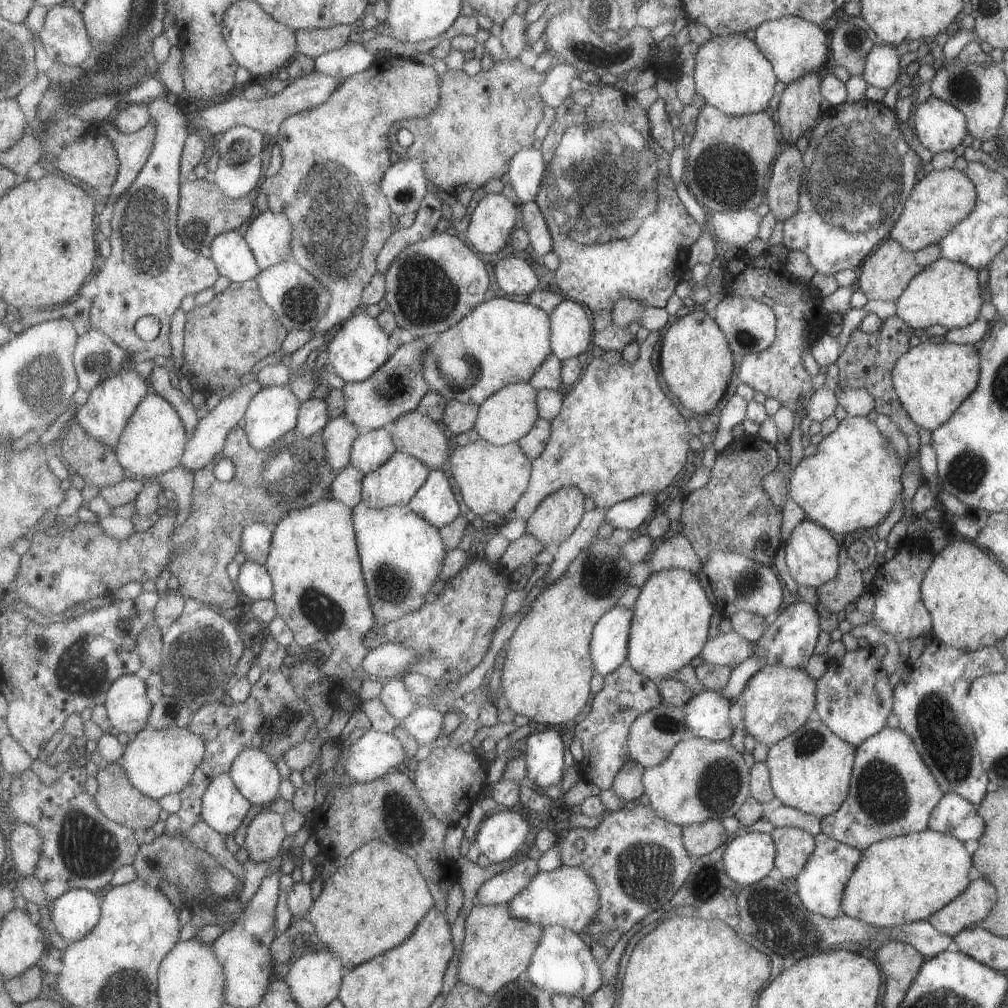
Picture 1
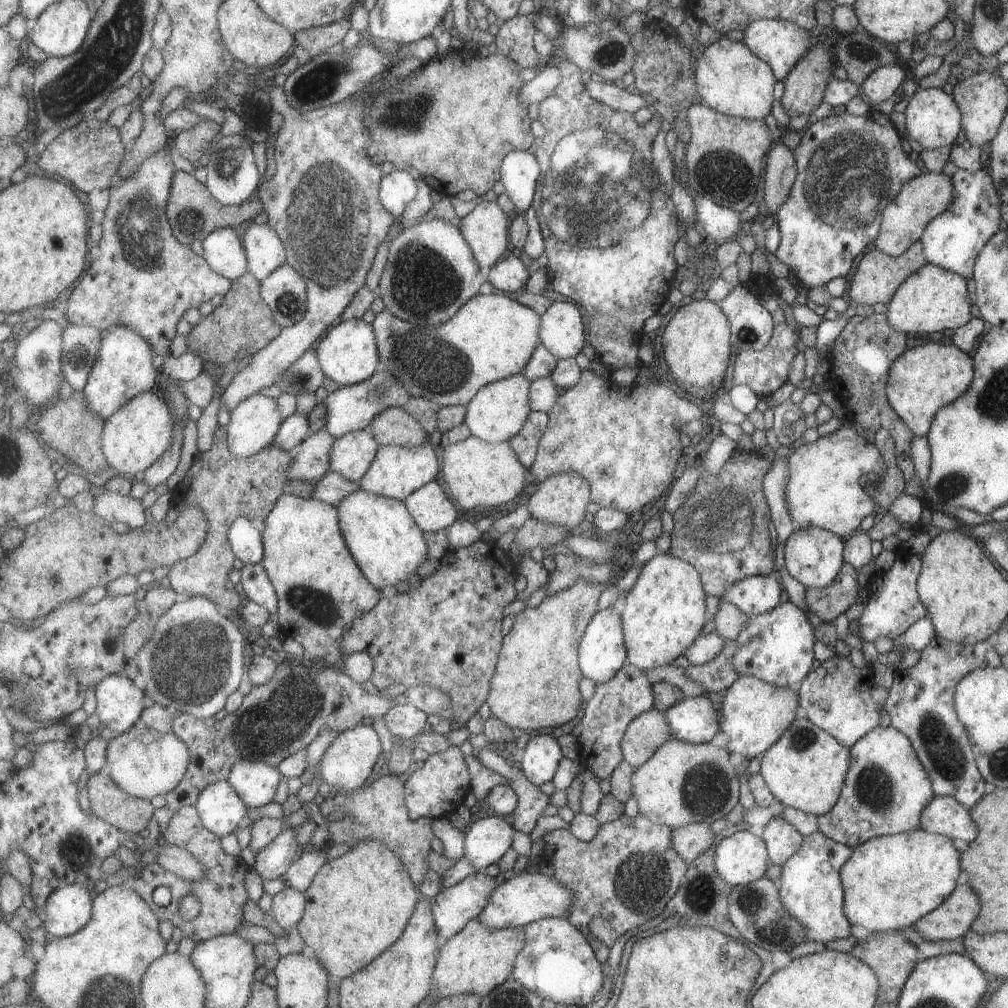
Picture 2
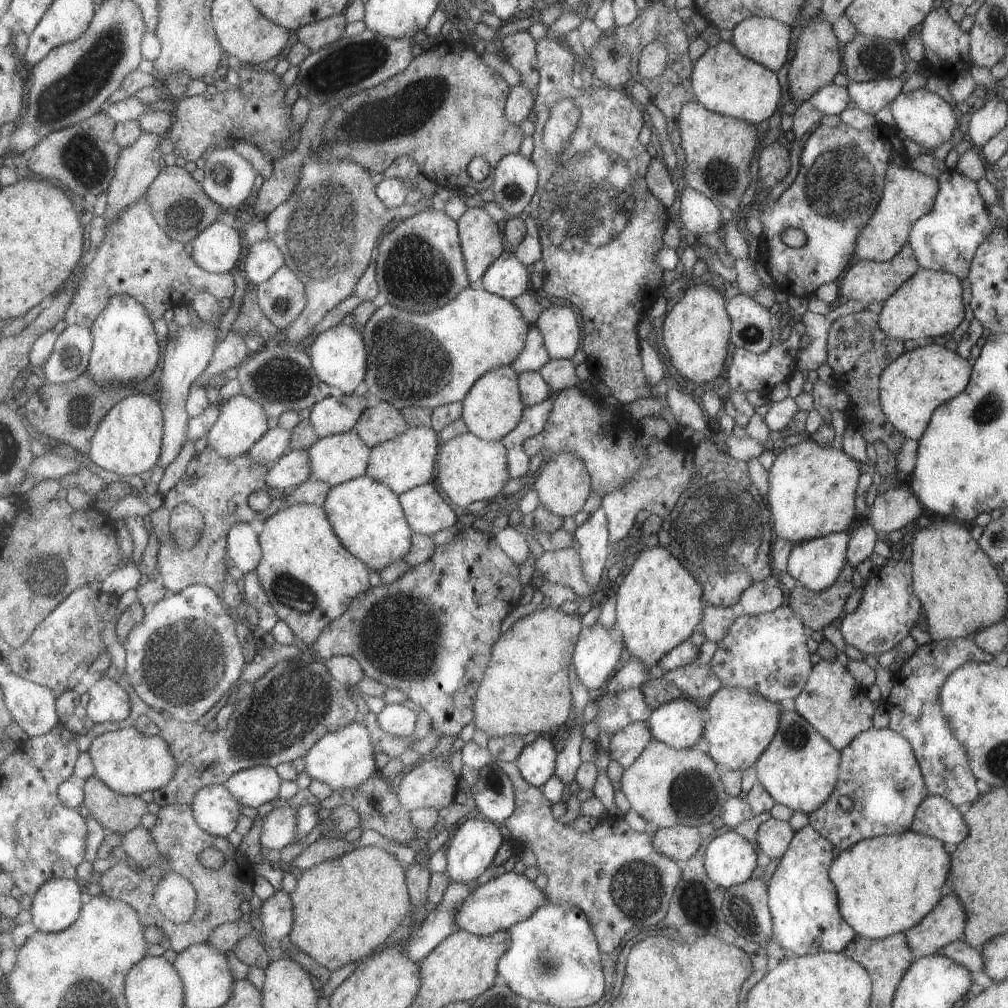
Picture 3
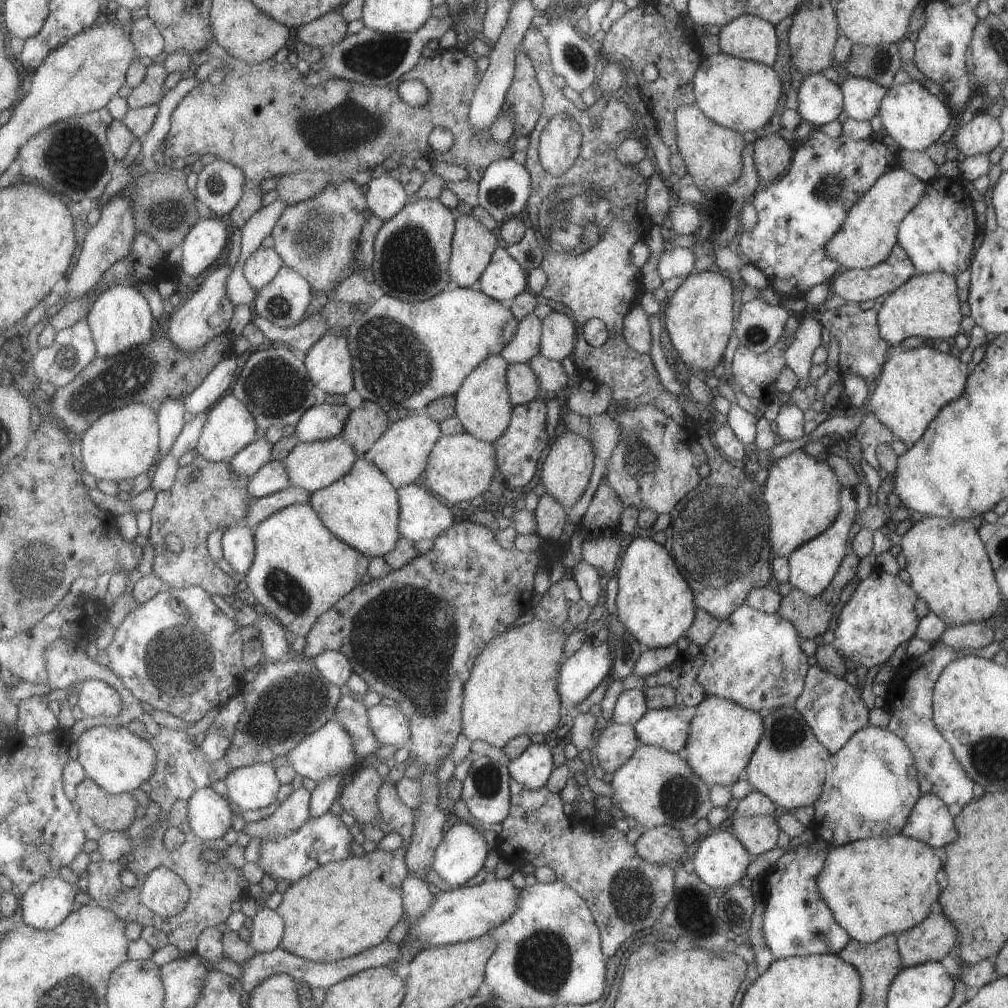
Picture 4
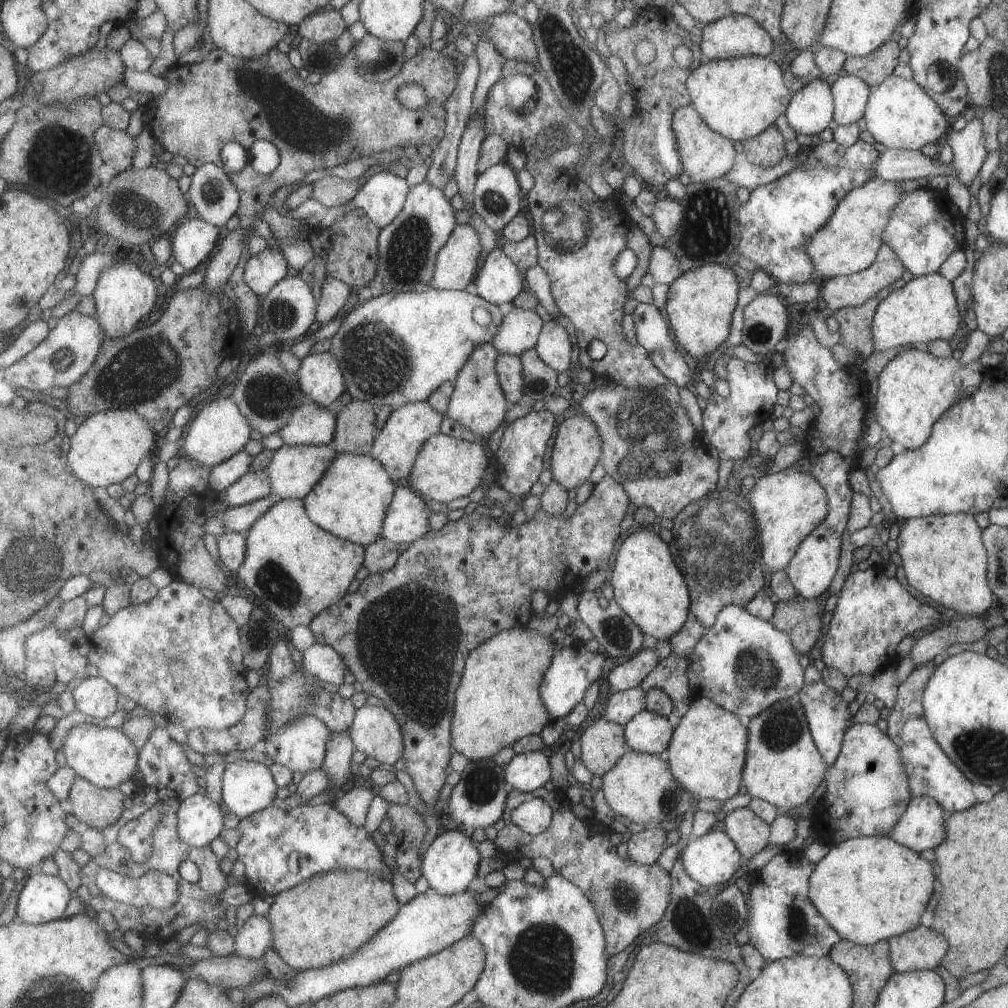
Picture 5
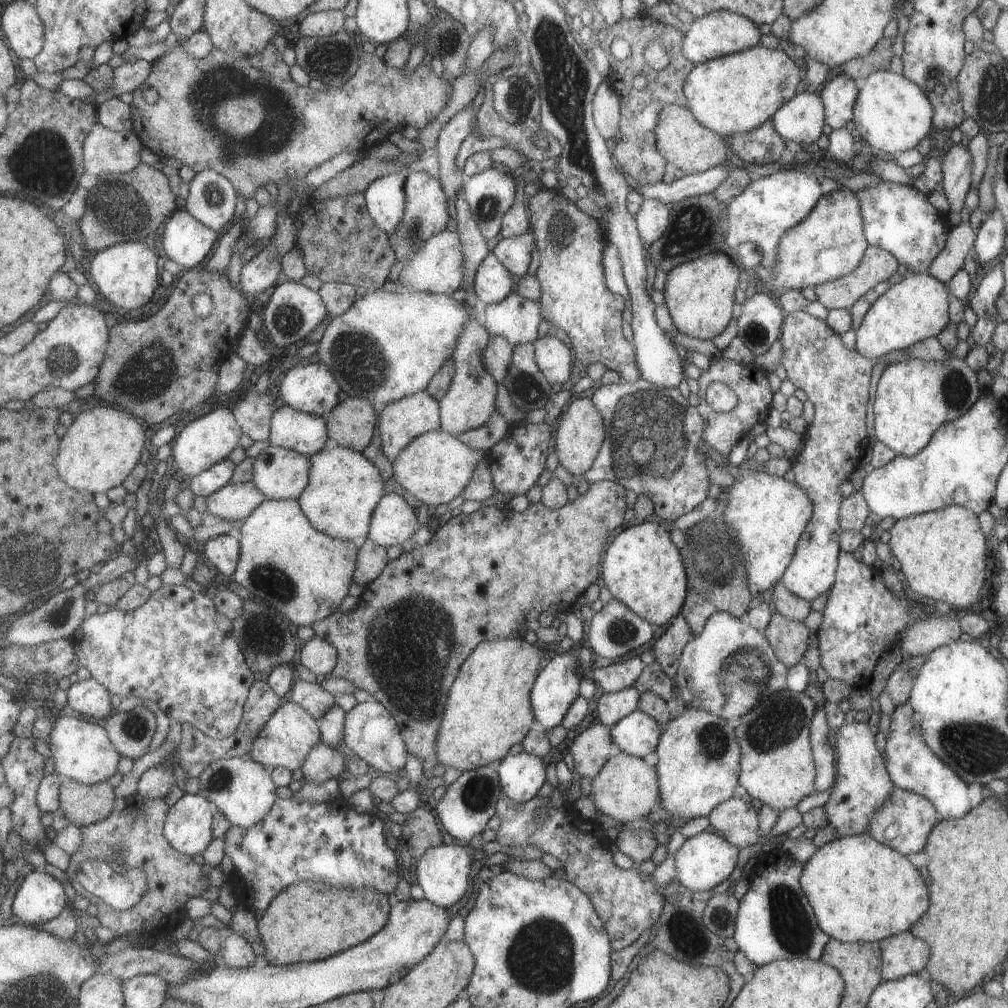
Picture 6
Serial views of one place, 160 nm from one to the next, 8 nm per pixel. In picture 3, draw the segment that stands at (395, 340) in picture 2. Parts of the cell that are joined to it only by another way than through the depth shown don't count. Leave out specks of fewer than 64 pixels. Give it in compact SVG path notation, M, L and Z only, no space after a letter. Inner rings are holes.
M471 287L464 288L451 302L430 313L407 314L386 303L373 311L364 326L370 360L370 370L365 380L367 392L399 410L405 407L433 409L447 403L461 402L480 376L488 370L510 366L519 356L524 349L529 326L510 300Z

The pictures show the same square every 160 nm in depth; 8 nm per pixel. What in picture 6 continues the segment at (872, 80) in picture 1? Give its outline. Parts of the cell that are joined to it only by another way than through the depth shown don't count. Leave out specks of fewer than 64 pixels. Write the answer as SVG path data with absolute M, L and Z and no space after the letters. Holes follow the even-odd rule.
M840 71L832 73L821 86L818 93L824 106L824 121L832 130L841 128L848 120L852 120L858 89L859 85Z

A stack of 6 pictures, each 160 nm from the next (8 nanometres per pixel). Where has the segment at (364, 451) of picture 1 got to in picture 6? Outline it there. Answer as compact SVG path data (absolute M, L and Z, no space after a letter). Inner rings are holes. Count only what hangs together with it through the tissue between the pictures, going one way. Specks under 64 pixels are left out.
M271 444L256 457L254 480L269 499L298 499L310 484L311 457Z

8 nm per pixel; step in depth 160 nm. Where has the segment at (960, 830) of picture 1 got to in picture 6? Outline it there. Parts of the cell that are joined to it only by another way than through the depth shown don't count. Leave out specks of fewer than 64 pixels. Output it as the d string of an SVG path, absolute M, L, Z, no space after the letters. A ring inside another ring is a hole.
M894 786L888 802L876 811L865 834L902 855L919 852L925 846L933 825L938 821L937 813L933 804L924 796Z

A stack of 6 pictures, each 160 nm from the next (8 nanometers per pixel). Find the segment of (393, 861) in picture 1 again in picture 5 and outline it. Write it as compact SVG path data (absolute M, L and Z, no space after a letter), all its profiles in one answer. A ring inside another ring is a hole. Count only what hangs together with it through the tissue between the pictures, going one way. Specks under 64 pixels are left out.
M330 870L275 896L267 916L273 923L273 948L296 971L318 969L355 953L398 914L392 879L371 871Z

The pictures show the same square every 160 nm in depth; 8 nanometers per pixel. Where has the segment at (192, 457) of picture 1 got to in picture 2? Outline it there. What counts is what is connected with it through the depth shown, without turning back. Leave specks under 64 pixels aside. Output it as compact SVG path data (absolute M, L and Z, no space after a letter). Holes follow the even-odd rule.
M389 70L376 74L367 86L346 101L336 105L323 107L308 113L293 108L286 97L284 87L275 86L270 89L273 110L282 115L283 122L275 143L276 173L270 180L262 182L258 196L264 202L270 225L279 233L286 244L288 252L287 264L294 266L306 281L308 288L307 316L297 324L282 327L282 333L269 346L254 354L252 361L239 371L222 394L222 406L234 411L240 403L261 392L267 386L275 386L276 382L295 364L309 349L316 348L329 330L338 325L354 301L355 295L366 285L372 269L371 260L375 254L375 246L371 244L371 236L383 238L389 230L391 213L377 200L381 170L368 154L372 134L366 118L372 109L374 99L402 84L401 78L387 80ZM381 82L381 88L372 90L373 84Z

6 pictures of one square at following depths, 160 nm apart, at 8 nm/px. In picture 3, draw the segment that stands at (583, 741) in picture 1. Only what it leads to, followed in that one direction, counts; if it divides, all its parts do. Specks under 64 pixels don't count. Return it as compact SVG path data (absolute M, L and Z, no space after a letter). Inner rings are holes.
M640 687L620 690L616 693L600 691L593 695L596 713L592 719L597 727L595 744L608 753L610 738L626 724L646 721L650 708L645 702Z

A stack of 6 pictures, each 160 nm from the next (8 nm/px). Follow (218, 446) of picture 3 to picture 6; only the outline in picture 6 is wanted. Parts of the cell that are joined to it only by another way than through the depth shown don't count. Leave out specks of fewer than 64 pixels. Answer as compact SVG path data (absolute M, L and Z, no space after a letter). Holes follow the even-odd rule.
M216 408L201 418L187 423L175 439L171 459L177 462L179 473L187 479L191 479L215 464L227 459L227 456L239 446L244 430L239 424L238 418L231 408Z

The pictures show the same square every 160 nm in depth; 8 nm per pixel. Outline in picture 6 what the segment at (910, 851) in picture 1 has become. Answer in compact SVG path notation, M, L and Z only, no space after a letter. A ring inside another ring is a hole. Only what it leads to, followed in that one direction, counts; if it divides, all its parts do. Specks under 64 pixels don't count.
M865 833L835 838L819 847L802 865L800 889L813 909L818 927L831 939L842 943L879 942L909 931L927 910L927 886L917 868L905 855Z

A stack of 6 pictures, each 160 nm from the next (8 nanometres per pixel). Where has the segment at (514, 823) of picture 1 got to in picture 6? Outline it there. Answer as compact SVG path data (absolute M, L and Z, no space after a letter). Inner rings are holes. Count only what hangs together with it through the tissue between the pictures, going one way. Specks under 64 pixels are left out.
M441 843L428 848L417 861L414 882L422 888L425 899L447 909L469 889L475 864L463 846Z

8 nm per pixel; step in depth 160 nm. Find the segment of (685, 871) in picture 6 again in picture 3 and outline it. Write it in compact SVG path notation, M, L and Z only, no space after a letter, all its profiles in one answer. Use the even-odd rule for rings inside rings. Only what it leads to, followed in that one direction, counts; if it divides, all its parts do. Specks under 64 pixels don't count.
M734 831L713 837L705 850L704 871L724 889L745 882L762 861L753 845Z

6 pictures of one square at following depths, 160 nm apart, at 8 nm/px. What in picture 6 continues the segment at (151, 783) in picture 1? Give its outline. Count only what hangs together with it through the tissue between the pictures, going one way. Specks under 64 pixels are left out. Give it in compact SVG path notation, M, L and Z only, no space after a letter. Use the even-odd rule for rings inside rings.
M64 716L55 720L51 729L51 752L57 774L86 785L96 785L115 776L119 772L122 756L105 726L86 722L77 716Z

